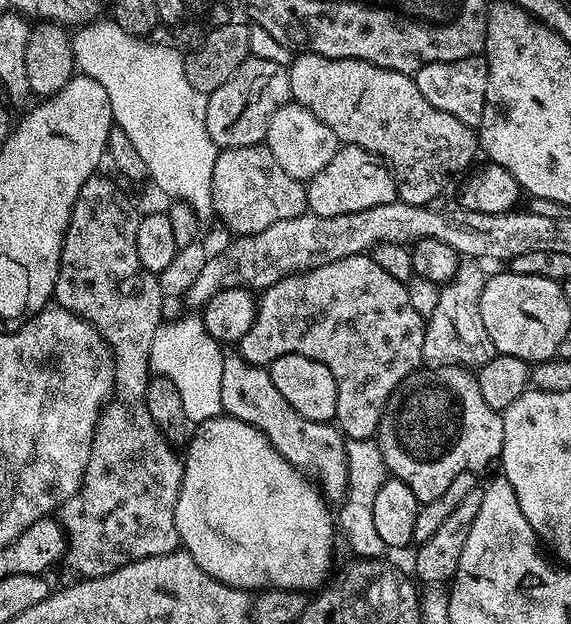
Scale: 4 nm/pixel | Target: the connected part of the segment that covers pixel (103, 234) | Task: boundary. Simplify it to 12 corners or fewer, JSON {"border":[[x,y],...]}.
{"border":[[110,178],[74,199],[55,304],[114,396],[58,510],[81,578],[181,548],[181,454],[150,419],[166,298]]}

